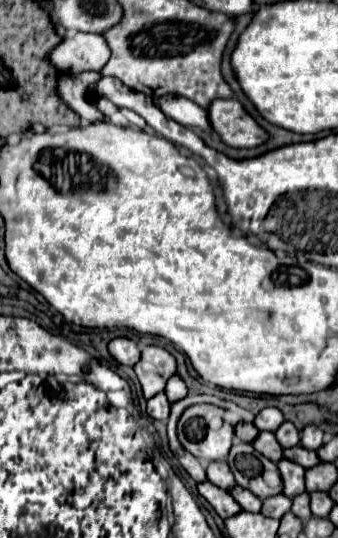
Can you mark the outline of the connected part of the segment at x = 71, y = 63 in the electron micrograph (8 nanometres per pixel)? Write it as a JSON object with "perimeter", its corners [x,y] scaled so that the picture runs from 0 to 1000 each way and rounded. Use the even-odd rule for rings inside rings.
{"perimeter":[[[228,59],[222,67],[198,67],[157,97],[151,119],[180,134],[228,138],[246,130],[293,134],[328,108],[328,89],[305,63],[251,63]]]}

